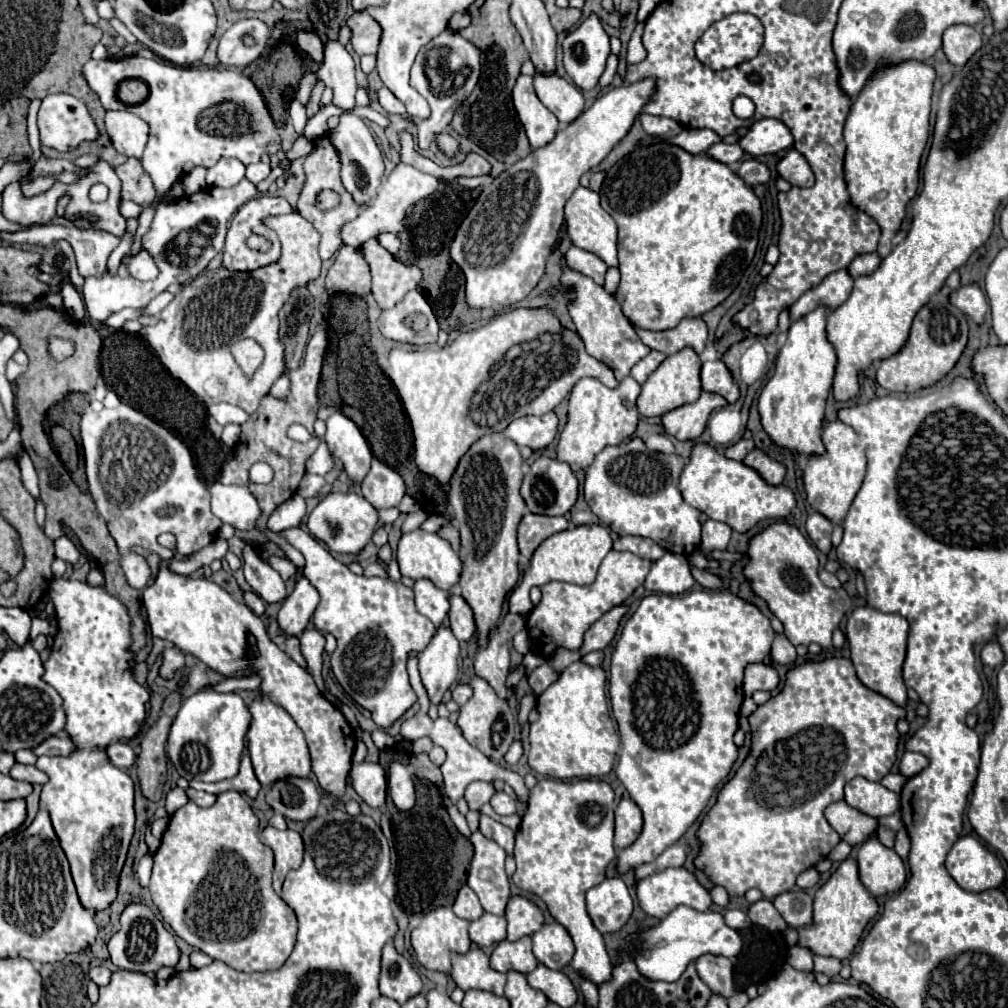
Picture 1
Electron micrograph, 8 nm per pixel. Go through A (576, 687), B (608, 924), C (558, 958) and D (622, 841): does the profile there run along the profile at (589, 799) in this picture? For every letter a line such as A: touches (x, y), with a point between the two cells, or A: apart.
A: touches (571, 779)
B: touches (586, 908)
C: touches (570, 937)
D: touches (614, 829)

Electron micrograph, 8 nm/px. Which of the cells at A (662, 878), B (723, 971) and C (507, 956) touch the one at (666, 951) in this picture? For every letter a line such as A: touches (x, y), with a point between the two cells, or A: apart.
A: touches (687, 906)
B: touches (713, 954)
C: apart

